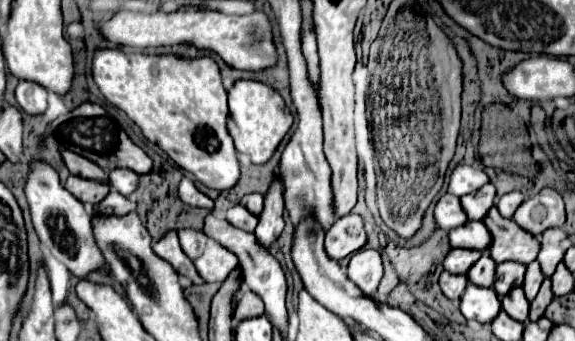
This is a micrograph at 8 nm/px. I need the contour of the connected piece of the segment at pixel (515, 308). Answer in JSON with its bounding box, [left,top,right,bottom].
[501,287,529,323]

